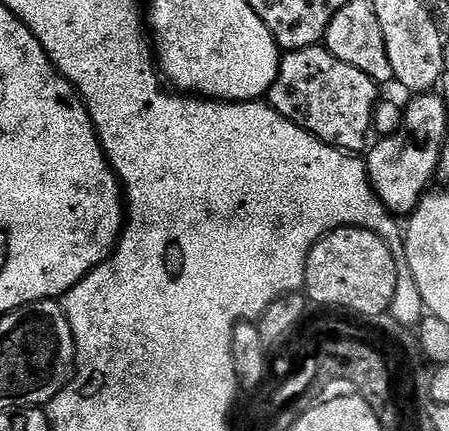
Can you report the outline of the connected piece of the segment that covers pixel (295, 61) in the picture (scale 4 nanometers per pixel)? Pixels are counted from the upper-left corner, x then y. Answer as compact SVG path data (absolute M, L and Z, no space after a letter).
M316 46L288 52L280 59L269 103L285 118L312 132L317 139L345 152L359 154L368 147L367 135L370 137L373 132L371 119L381 99L379 92L380 85L369 78L369 74L361 74L357 66L341 62L341 58L327 51L326 47Z

